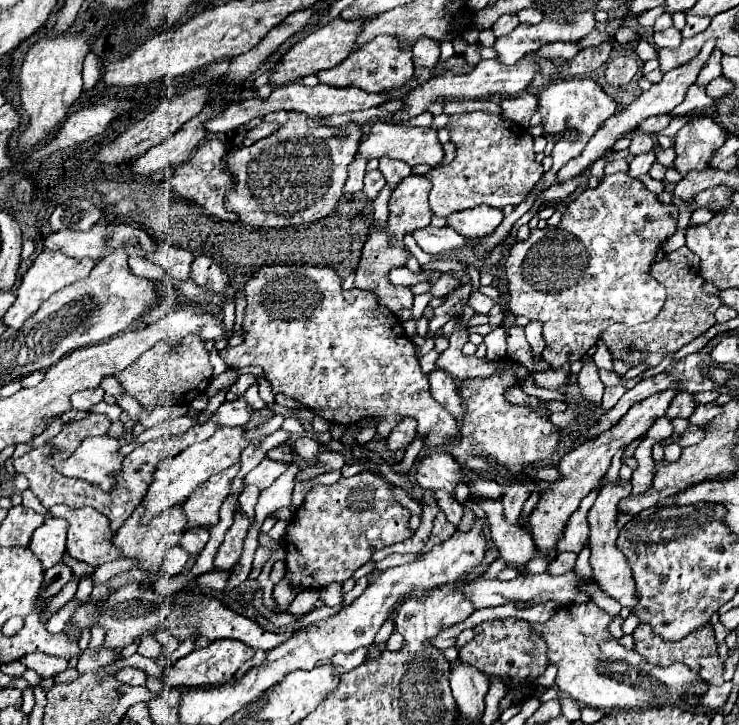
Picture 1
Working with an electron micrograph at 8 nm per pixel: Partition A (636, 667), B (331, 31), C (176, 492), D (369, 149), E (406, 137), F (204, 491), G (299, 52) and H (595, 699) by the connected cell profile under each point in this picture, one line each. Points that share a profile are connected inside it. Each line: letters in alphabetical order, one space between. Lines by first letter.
A H
B G
C
D E
F

